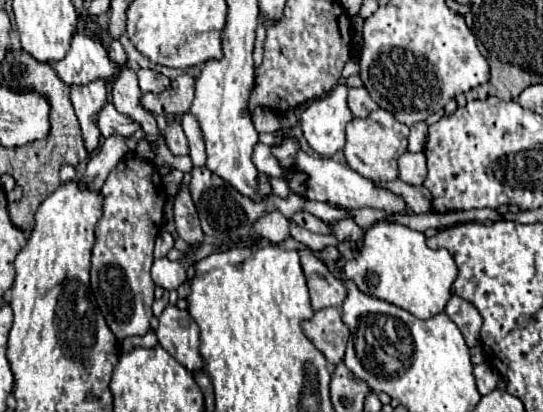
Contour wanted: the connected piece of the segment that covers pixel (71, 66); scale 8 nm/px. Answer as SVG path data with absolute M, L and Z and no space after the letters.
M75 32L71 38L71 48L63 60L53 64L57 76L65 84L87 84L95 78L113 80L117 76L115 64L109 60L107 50L101 42L87 34Z

